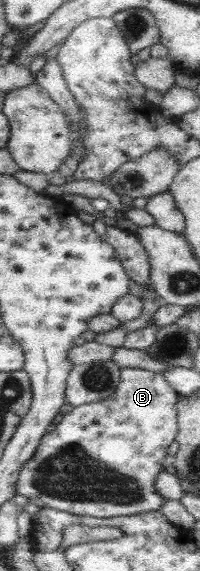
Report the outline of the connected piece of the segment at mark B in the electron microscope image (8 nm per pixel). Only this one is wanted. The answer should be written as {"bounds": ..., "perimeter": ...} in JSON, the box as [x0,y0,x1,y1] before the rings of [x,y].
{"bounds":[16,367,180,518],"perimeter":[[[123,367],[122,368],[122,377],[121,377],[121,384],[117,386],[116,390],[105,399],[102,399],[98,402],[93,402],[90,404],[80,405],[73,408],[71,413],[59,418],[56,423],[56,427],[53,431],[46,433],[46,436],[43,437],[35,455],[23,466],[22,472],[20,473],[20,478],[18,484],[16,485],[17,493],[19,495],[24,495],[27,498],[34,498],[40,499],[45,505],[52,507],[53,509],[60,509],[64,512],[74,513],[75,515],[84,515],[84,516],[91,516],[91,517],[100,517],[100,518],[110,518],[110,517],[119,517],[119,516],[138,516],[140,513],[150,512],[150,511],[157,511],[161,509],[161,505],[165,503],[167,500],[166,497],[163,497],[161,493],[158,492],[158,489],[155,487],[157,484],[158,475],[164,471],[163,467],[165,467],[165,461],[167,461],[167,455],[169,455],[169,445],[176,440],[177,431],[179,431],[179,427],[177,427],[177,406],[180,400],[180,395],[177,395],[177,390],[171,386],[171,383],[167,382],[167,379],[164,377],[163,374],[153,372],[149,369],[133,369],[131,367]]]}

